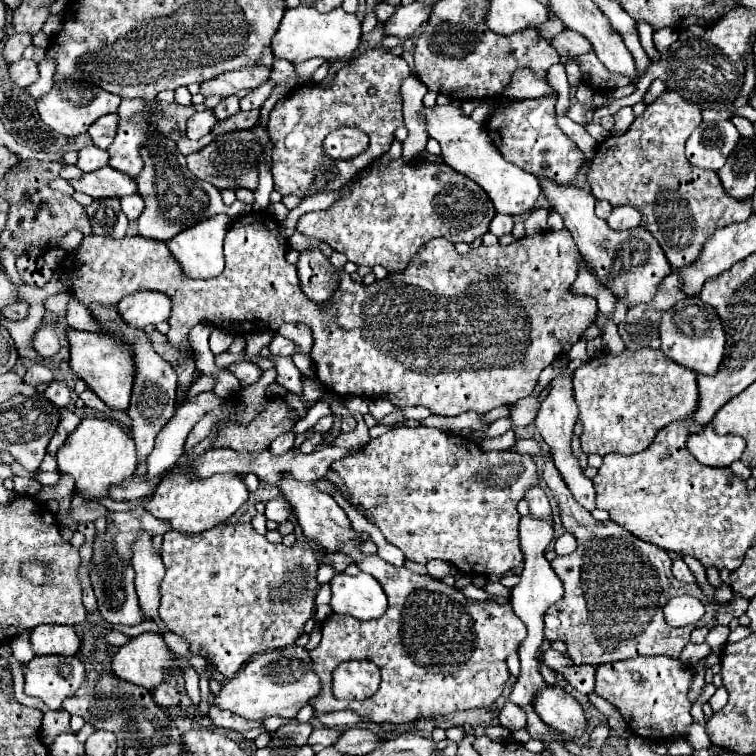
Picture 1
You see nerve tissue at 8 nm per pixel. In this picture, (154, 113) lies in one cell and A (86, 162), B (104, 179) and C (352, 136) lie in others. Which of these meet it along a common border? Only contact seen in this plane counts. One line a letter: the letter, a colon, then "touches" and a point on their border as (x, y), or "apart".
A: touches (108, 156)
B: touches (122, 171)
C: apart

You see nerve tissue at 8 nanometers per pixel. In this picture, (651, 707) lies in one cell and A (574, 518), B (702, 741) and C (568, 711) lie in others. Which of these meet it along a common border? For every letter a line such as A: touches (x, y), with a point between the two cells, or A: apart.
A: touches (638, 655)
B: touches (687, 729)
C: apart

